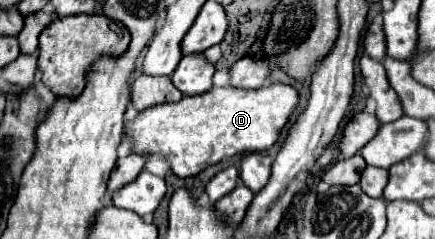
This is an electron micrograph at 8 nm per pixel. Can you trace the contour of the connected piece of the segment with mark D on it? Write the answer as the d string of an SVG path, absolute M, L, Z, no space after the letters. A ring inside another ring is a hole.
M243 57L231 65L229 75L231 87L213 87L203 95L183 95L177 103L161 103L141 111L127 123L125 131L131 139L131 153L159 153L169 161L171 171L185 179L195 177L225 157L269 149L279 139L281 129L297 105L295 87L285 83L261 87L269 77L269 65L263 59Z

